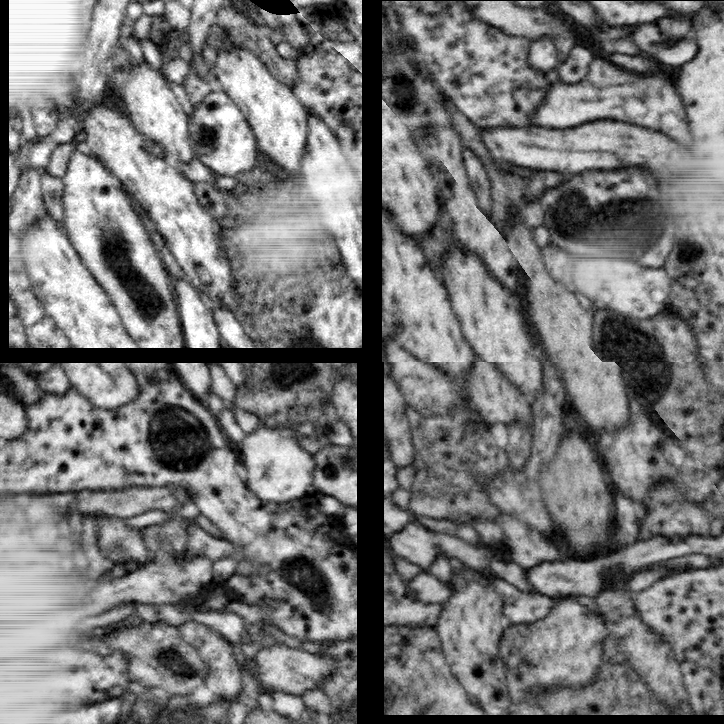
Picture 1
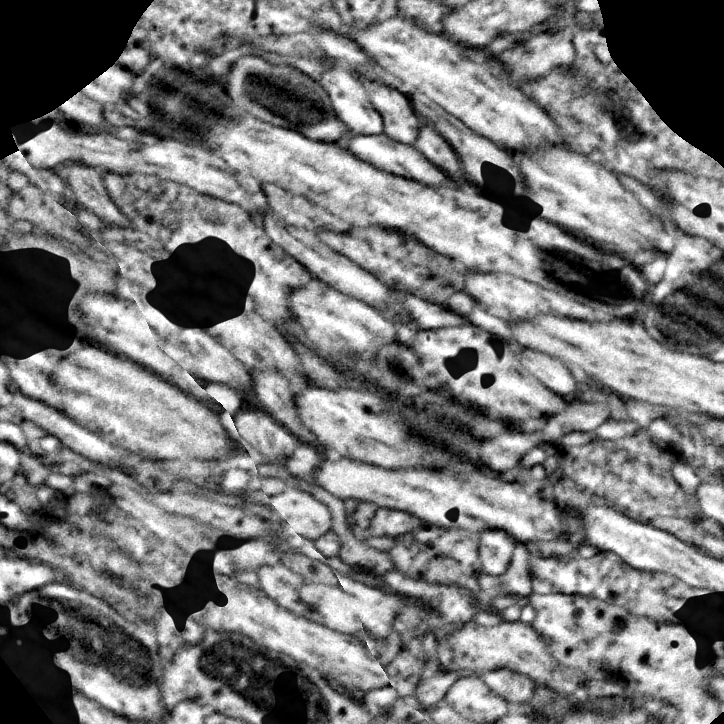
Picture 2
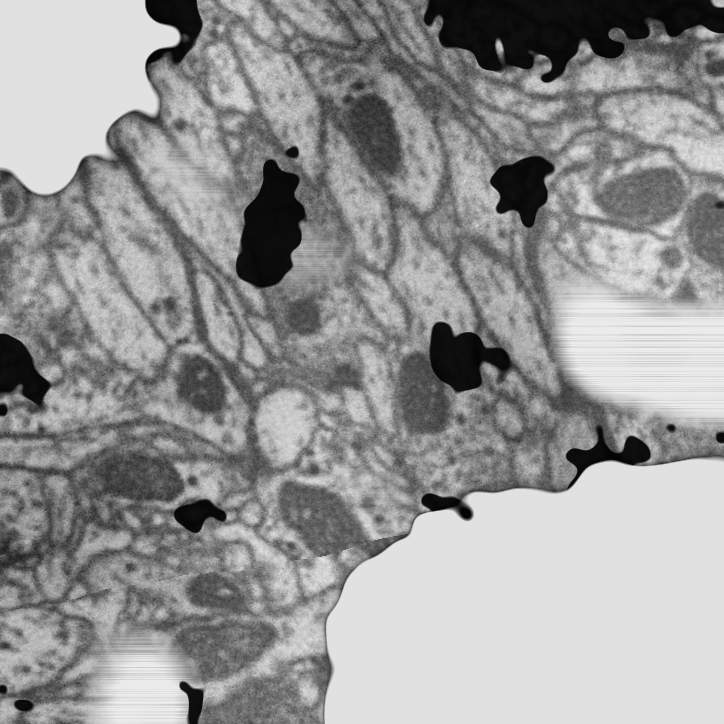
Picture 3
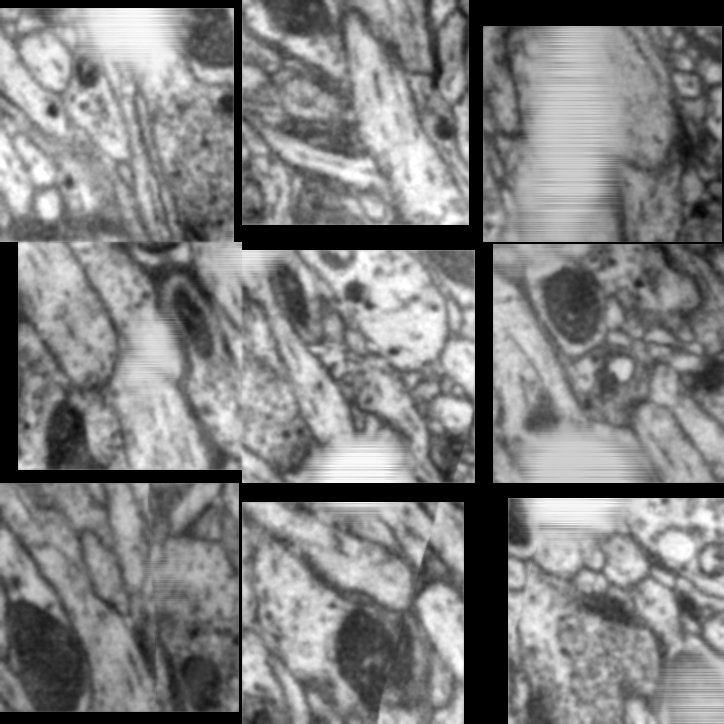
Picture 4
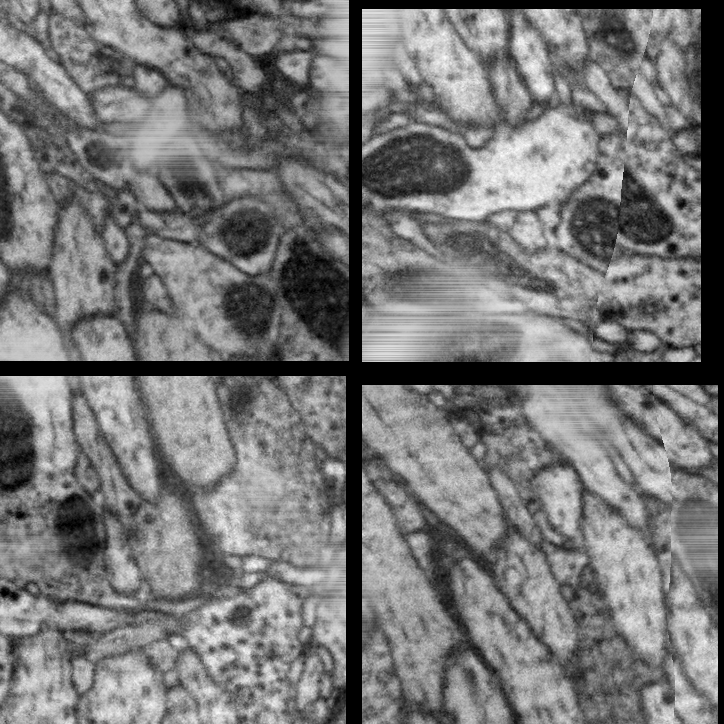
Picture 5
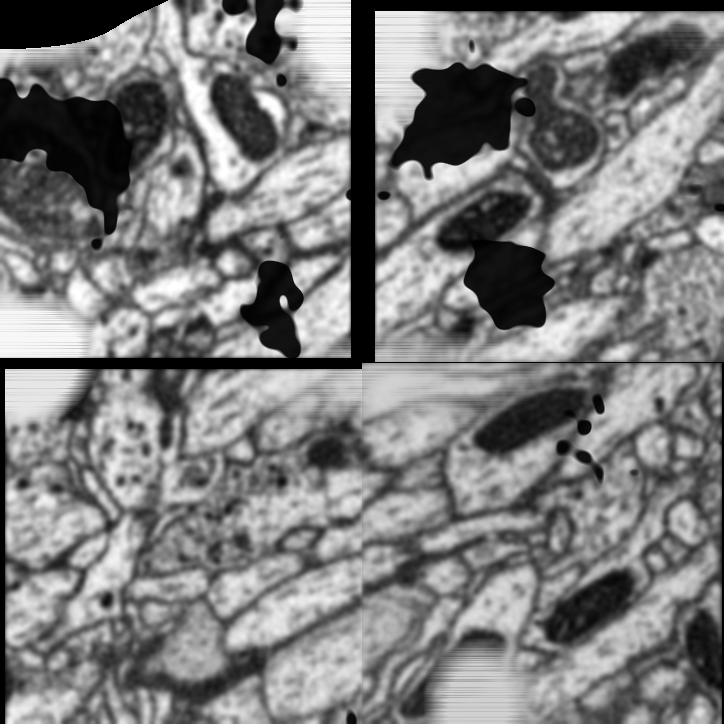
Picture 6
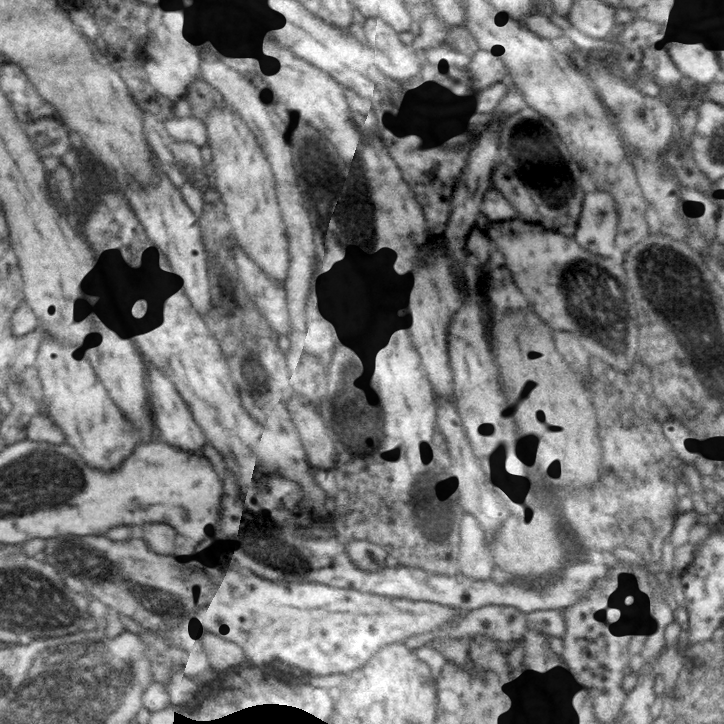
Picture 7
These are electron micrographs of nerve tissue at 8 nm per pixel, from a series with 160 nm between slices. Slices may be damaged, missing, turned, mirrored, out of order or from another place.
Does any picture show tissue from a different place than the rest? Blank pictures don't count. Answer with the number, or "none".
none

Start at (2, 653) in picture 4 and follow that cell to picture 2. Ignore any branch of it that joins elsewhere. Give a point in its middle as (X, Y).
(350, 104)

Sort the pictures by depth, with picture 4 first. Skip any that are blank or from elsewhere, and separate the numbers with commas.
4, 2, 6, 7, 5, 3, 1

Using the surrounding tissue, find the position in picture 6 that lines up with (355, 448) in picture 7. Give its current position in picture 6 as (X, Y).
(311, 449)

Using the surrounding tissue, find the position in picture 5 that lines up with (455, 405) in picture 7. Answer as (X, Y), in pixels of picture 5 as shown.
(104, 446)

